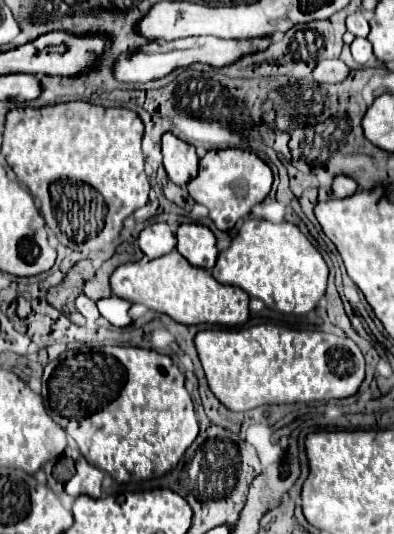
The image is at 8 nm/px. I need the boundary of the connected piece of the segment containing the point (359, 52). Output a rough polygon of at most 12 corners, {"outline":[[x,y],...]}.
{"outline":[[355,39],[351,53],[359,65],[375,61],[371,43]]}

